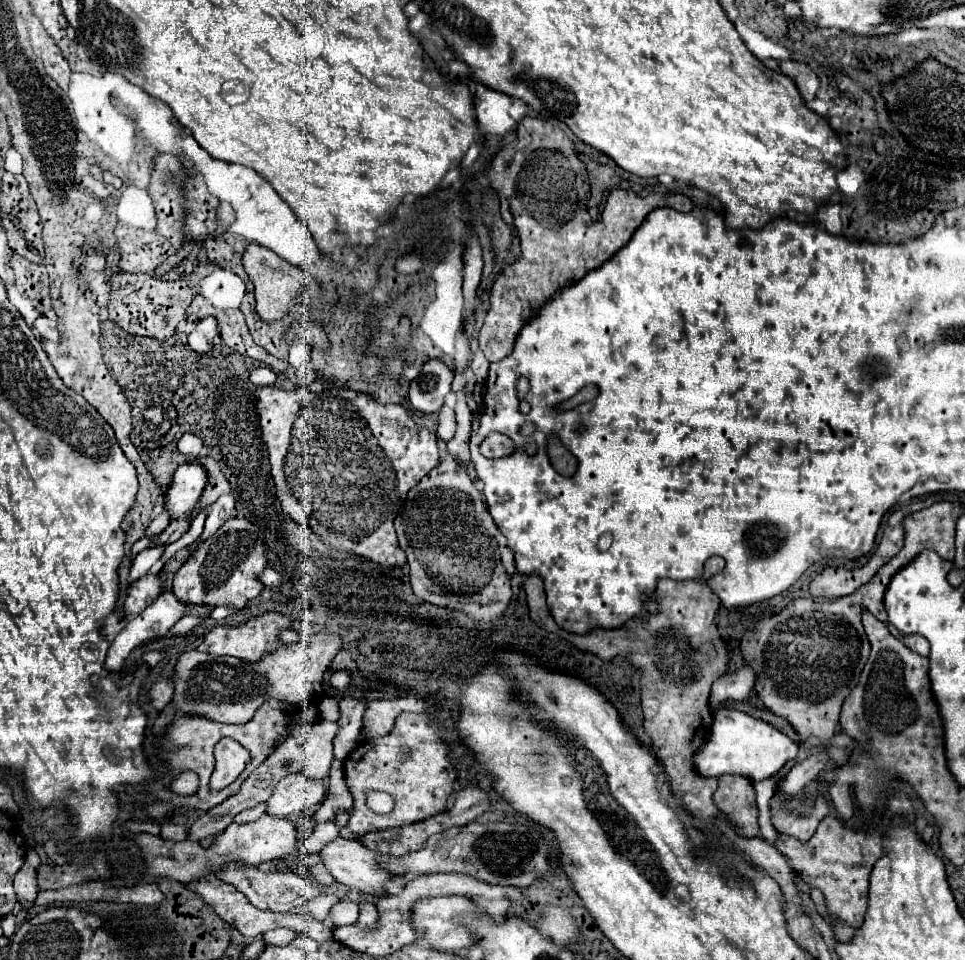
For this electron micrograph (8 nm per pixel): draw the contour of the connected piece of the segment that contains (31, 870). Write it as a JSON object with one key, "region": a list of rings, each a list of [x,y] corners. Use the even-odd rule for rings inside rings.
{"region":[[[30,847],[26,851],[26,861],[22,865],[22,869],[16,873],[14,877],[14,891],[18,898],[18,903],[22,905],[22,909],[30,909],[38,897],[38,875],[36,869],[40,865],[40,857],[38,853]]]}

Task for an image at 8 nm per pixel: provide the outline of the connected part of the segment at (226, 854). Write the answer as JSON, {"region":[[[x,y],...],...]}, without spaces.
{"region":[[[262,815],[254,823],[246,825],[228,825],[222,835],[218,835],[210,847],[202,847],[198,841],[170,841],[162,839],[158,835],[140,833],[136,837],[136,843],[144,851],[144,859],[148,865],[148,877],[170,877],[182,883],[198,881],[208,875],[216,875],[216,871],[224,869],[228,863],[240,863],[246,867],[258,867],[260,863],[288,857],[296,851],[298,845],[298,827],[294,821],[286,817],[274,817],[274,815]]]}

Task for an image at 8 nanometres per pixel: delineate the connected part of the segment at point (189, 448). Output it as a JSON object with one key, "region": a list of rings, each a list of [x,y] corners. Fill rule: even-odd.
{"region":[[[188,433],[186,437],[182,437],[178,441],[178,451],[186,453],[186,455],[194,455],[196,457],[196,455],[200,455],[202,447],[204,447],[202,439],[198,439],[198,435],[194,435],[194,433]]]}

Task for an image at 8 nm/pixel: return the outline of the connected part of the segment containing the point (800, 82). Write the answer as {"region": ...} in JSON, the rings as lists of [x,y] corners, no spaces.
{"region":[[[766,59],[764,65],[770,67],[772,71],[776,71],[776,73],[784,73],[784,75],[792,77],[794,83],[798,85],[800,95],[806,101],[812,101],[816,97],[820,81],[818,81],[816,73],[808,65],[798,63],[798,61],[776,61],[776,59]]]}

